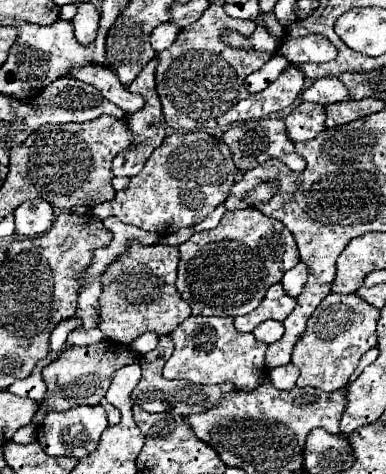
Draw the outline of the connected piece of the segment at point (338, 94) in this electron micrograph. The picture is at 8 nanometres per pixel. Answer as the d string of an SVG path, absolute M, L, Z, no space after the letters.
M338 77L316 79L316 83L312 83L302 93L302 101L312 101L312 103L320 103L320 105L338 103L338 101L344 101L346 97L348 97L348 89L344 89L344 83L340 83Z

